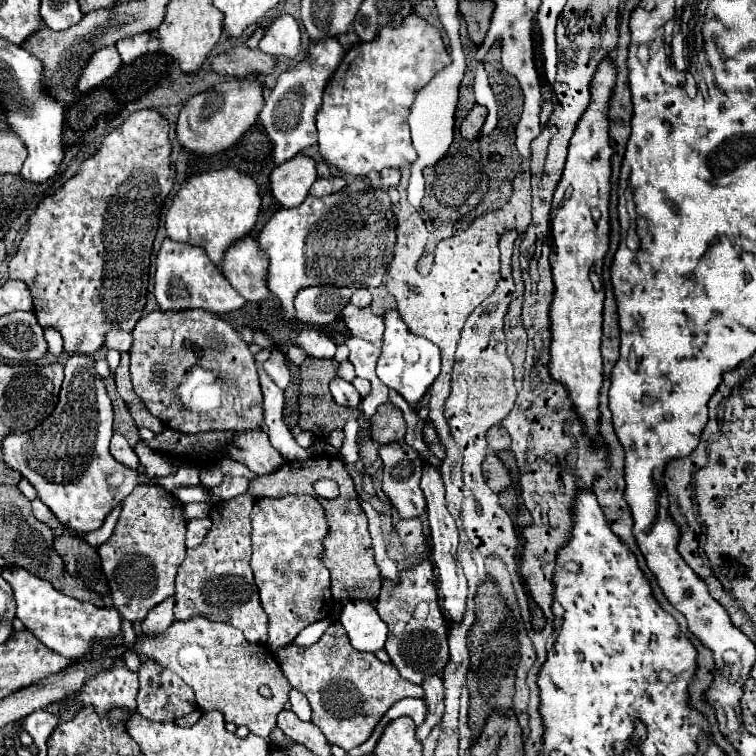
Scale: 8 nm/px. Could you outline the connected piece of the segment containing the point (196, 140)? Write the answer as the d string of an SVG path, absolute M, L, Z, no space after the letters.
M247 75L245 79L229 79L217 83L211 91L193 95L181 109L177 119L179 141L197 155L213 155L225 151L257 121L263 105L263 83L259 75Z

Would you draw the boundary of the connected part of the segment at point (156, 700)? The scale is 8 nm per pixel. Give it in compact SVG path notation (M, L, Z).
M151 659L141 663L139 685L141 687L139 687L139 695L137 695L137 711L151 721L177 721L181 717L185 717L187 713L195 711L195 707L197 707L191 687L181 677L177 677L173 671L159 667L159 663L155 663Z

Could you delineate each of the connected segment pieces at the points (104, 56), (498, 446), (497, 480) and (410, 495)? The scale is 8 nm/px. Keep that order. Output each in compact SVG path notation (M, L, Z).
M115 47L97 49L89 57L89 61L83 65L83 69L79 73L79 79L75 83L75 91L85 93L85 91L93 89L95 85L109 79L117 71L119 65L121 65L121 61L119 61L119 53L115 51Z
M495 425L491 427L491 431L487 431L487 443L489 443L489 449L503 451L503 449L509 449L511 439L509 439L509 433L501 425Z
M489 453L489 457L483 463L483 473L485 473L485 481L487 485L499 493L505 491L511 485L511 475L507 471L507 467L501 463L501 459L495 453Z
M387 443L379 447L379 457L383 461L383 491L389 501L397 507L401 519L413 519L423 515L425 511L425 495L419 487L421 471L423 471L423 457L407 443Z

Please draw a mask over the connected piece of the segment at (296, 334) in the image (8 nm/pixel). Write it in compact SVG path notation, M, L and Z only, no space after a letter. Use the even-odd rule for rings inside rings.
M293 325L293 341L305 349L309 357L333 357L337 345L321 331L297 331Z

